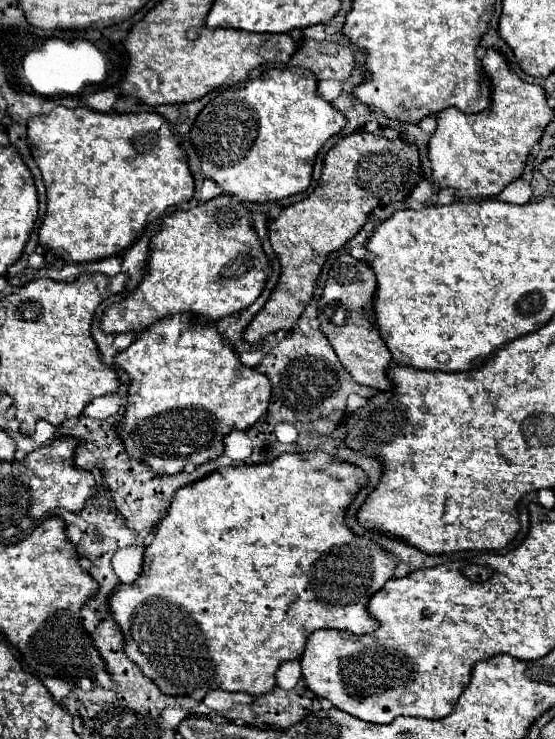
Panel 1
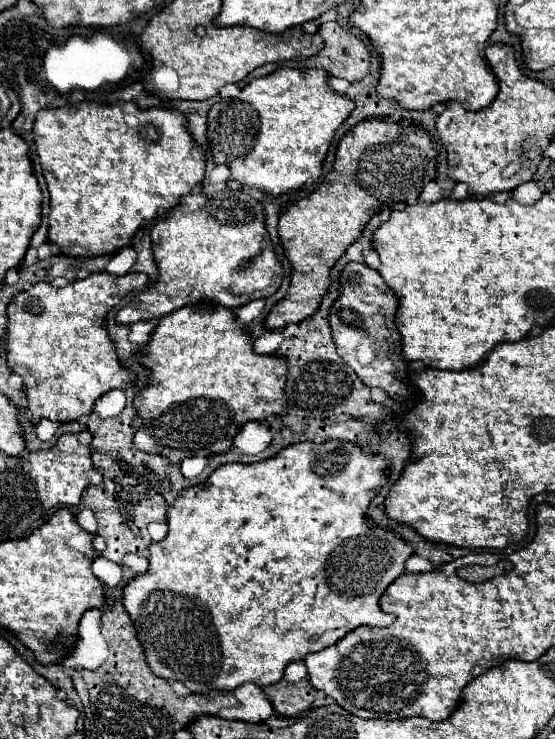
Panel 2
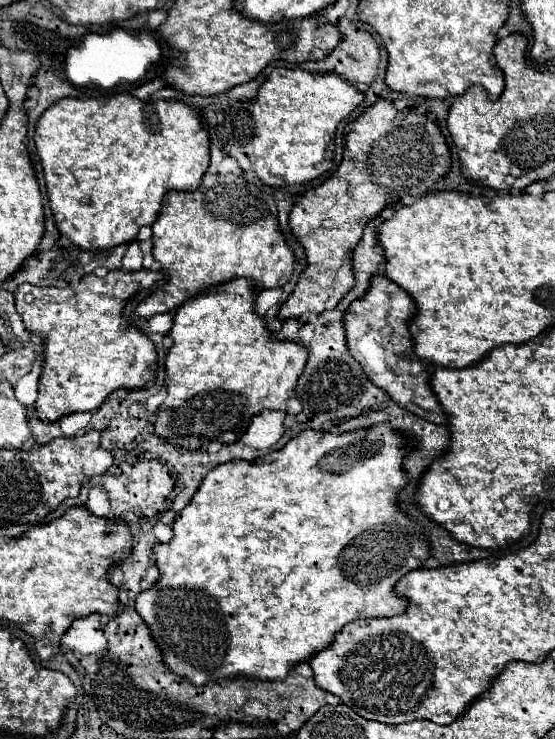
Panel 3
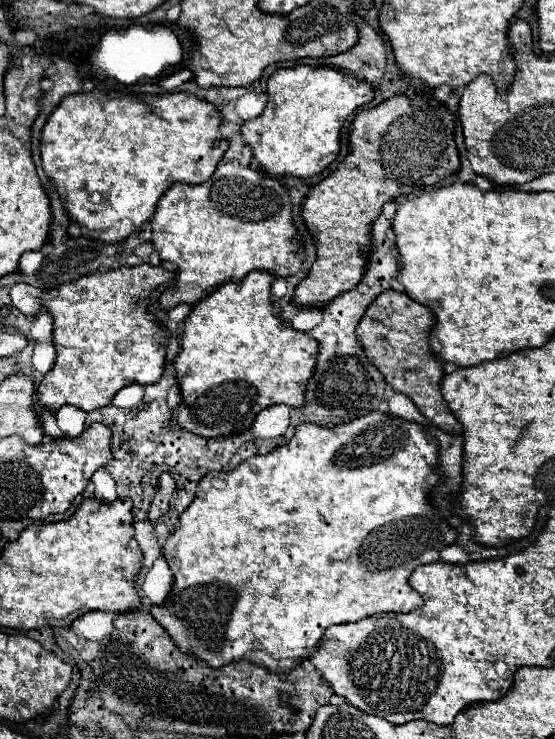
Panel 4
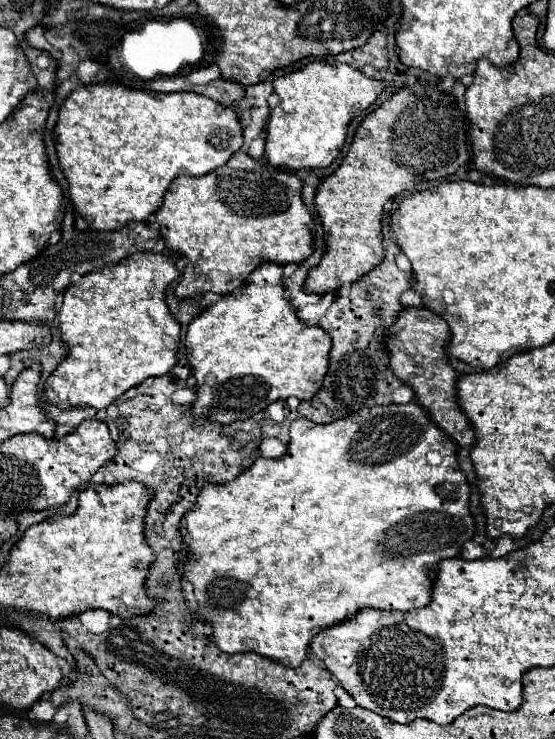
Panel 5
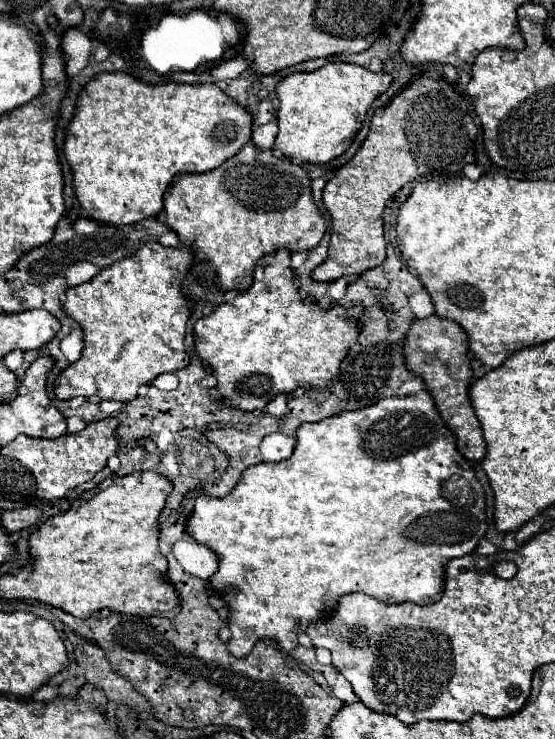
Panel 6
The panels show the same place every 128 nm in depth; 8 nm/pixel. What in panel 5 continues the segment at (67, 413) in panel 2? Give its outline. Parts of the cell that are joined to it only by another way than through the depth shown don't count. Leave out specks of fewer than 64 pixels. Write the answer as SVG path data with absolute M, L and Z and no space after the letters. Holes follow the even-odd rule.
M138 252L120 260L112 270L102 268L82 276L78 284L70 284L64 292L64 302L58 312L62 340L68 346L68 356L60 362L54 374L44 384L46 400L54 406L68 400L72 406L106 408L124 392L142 384L146 378L164 376L178 364L180 324L170 314L166 304L166 288L178 278L176 260L168 254Z

